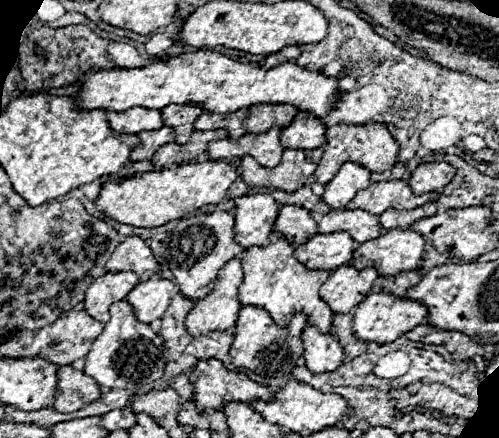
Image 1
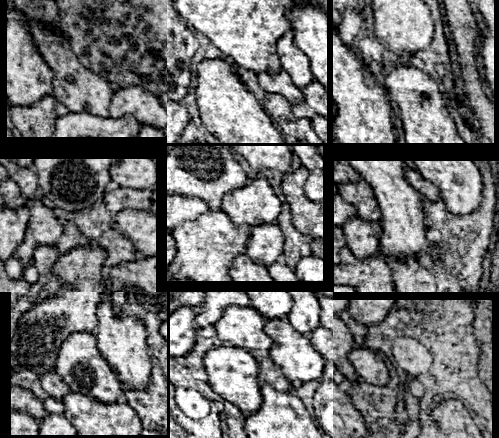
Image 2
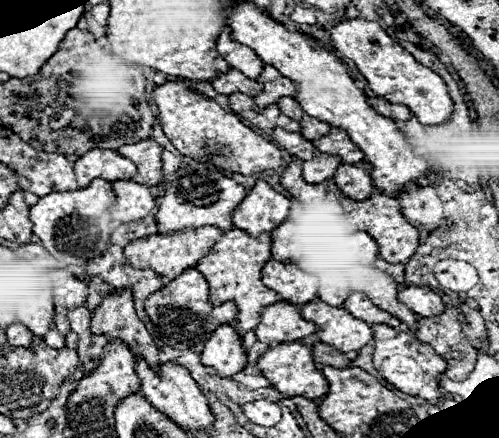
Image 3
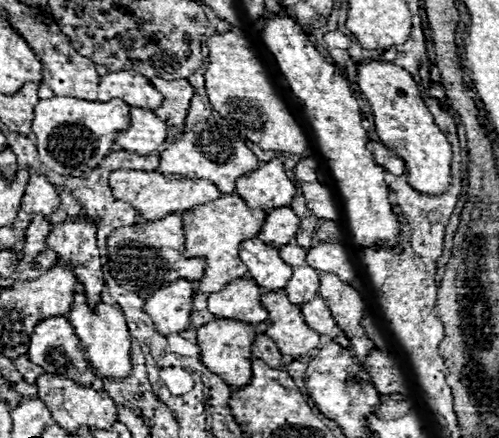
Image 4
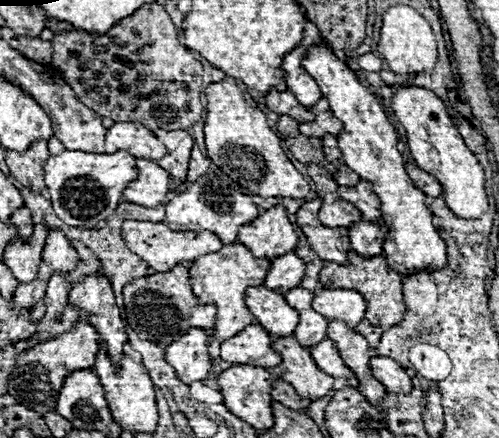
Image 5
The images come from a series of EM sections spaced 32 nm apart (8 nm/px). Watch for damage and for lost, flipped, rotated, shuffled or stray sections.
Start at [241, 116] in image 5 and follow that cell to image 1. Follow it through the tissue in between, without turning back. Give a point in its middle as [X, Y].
[150, 199]

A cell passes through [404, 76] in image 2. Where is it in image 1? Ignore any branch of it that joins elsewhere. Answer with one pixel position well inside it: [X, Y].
[253, 27]

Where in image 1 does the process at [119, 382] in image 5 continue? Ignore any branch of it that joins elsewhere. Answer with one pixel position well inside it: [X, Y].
[297, 406]

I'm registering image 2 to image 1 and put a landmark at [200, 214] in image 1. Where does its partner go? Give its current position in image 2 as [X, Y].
[233, 154]

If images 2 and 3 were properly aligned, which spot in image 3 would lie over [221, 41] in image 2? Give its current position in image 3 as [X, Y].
[163, 66]

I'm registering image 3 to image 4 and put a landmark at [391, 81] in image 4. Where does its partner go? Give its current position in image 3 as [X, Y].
[363, 36]

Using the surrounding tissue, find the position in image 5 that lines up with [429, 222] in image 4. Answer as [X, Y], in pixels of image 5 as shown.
[471, 242]

